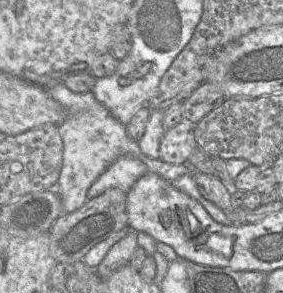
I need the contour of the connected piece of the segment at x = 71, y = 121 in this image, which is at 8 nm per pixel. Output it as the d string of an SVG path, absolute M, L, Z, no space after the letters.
M58 83L47 90L66 111L65 120L58 125L63 140L63 166L56 185L64 213L71 213L81 208L94 181L121 156L127 155L139 159L150 172L160 175L169 182L190 173L184 164L174 165L144 155L138 142L128 136L125 126L97 101L92 92L76 93L63 83Z

